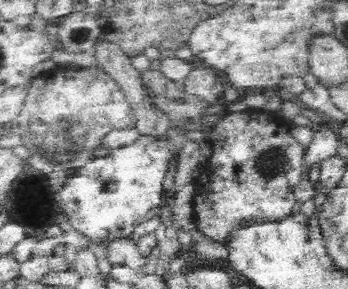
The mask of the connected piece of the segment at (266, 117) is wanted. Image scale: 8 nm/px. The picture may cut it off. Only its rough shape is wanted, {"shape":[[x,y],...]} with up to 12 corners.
{"shape":[[278,112],[212,125],[194,222],[218,243],[292,214],[305,151]]}

